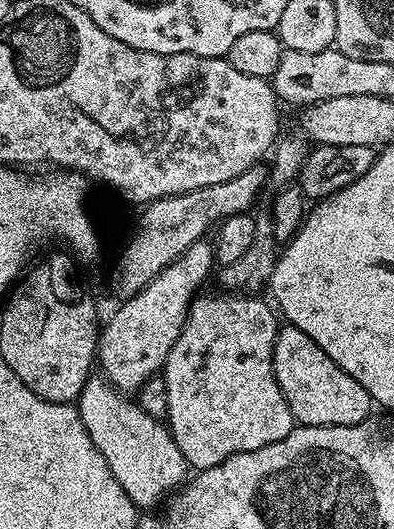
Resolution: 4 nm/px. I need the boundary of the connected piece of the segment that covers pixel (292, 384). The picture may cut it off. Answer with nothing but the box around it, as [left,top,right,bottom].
[273,326,373,427]

